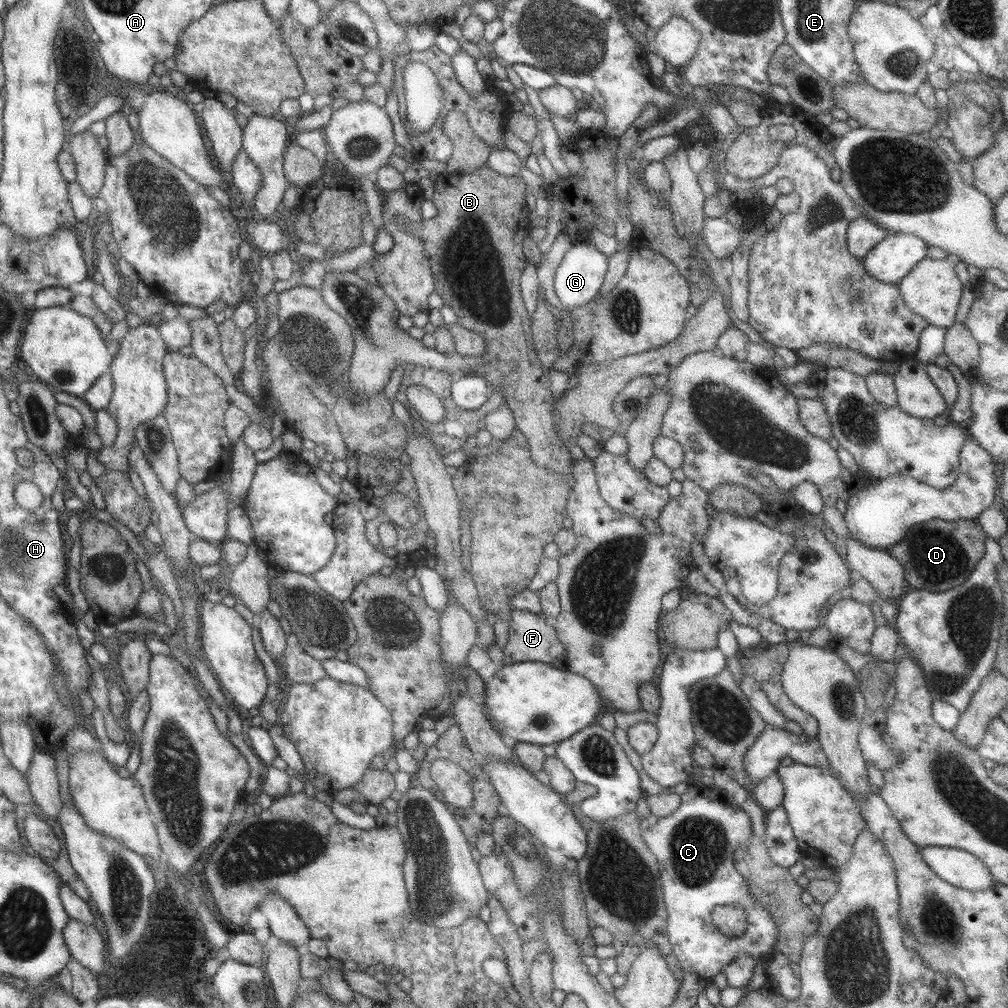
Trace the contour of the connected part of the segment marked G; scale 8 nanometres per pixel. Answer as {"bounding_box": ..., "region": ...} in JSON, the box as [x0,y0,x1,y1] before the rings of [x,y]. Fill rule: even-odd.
{"bounding_box":[554,239,608,311],"region":[[[581,239],[571,244],[566,255],[561,259],[554,274],[554,292],[562,304],[563,311],[579,308],[596,298],[607,272],[608,257],[595,249],[592,242]]]}

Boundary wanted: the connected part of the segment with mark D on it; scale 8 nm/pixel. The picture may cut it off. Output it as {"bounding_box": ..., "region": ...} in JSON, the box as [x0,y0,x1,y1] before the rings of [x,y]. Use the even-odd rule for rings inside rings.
{"bounding_box":[887,518,986,592],"region":[[[940,518],[914,524],[895,546],[887,547],[887,554],[903,564],[905,580],[915,589],[943,592],[961,584],[975,568],[984,552],[986,534],[978,520],[946,521]]]}

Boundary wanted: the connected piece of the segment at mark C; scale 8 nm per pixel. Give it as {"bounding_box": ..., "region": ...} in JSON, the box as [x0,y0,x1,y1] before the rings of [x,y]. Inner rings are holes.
{"bounding_box":[639,786,778,981],"region":[[[686,786],[685,791],[680,794],[679,806],[673,814],[666,817],[647,815],[645,819],[640,820],[639,829],[647,849],[653,854],[659,868],[661,892],[668,914],[666,935],[671,948],[670,958],[679,962],[679,968],[684,974],[697,974],[709,981],[723,966],[727,966],[733,958],[741,954],[759,959],[774,949],[778,930],[770,914],[749,895],[745,879],[733,866],[735,849],[741,844],[745,845],[753,834],[749,816],[732,802],[729,796],[715,786]],[[718,904],[733,904],[744,909],[748,925],[739,940],[721,934],[711,923],[709,917],[711,910]]]}

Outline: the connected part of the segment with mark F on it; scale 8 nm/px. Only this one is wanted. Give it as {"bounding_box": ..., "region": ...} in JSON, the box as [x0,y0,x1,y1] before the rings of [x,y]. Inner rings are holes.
{"bounding_box":[502,609,567,668],"region":[[[513,609],[510,615],[507,642],[502,649],[504,664],[533,661],[544,662],[555,668],[565,667],[567,651],[556,637],[555,628],[548,624],[548,619],[542,613],[535,614],[526,610]]]}

